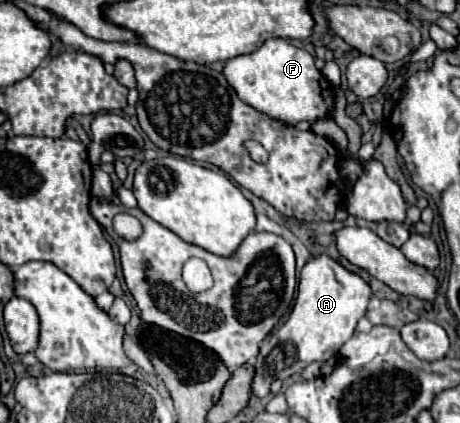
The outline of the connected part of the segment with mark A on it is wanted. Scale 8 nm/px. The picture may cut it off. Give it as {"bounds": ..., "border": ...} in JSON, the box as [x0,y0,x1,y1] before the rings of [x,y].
{"bounds":[252,253,372,397],"border":[[[326,253],[310,257],[300,273],[298,297],[288,321],[276,333],[272,333],[266,347],[260,349],[252,395],[264,397],[270,393],[270,383],[274,379],[286,379],[302,371],[312,361],[328,361],[334,357],[338,349],[352,337],[356,323],[366,315],[370,299],[372,289],[360,275],[348,271]]]}

